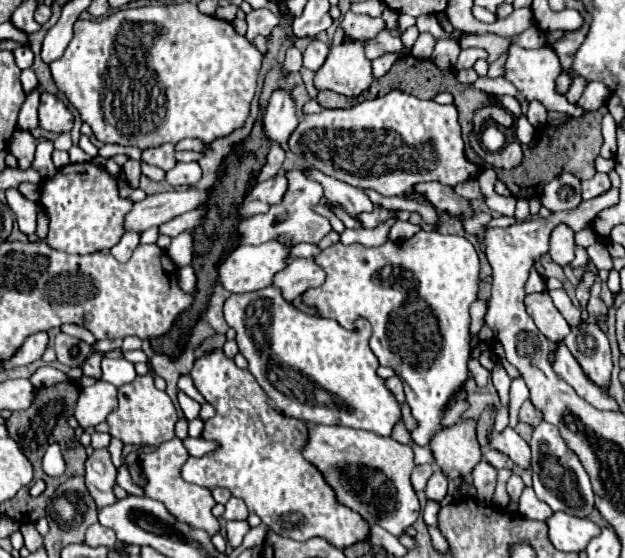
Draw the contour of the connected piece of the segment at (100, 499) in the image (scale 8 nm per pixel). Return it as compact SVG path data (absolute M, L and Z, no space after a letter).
M107 448L95 450L85 462L85 486L99 508L113 504L117 498L113 496L117 468L111 462L111 454Z

